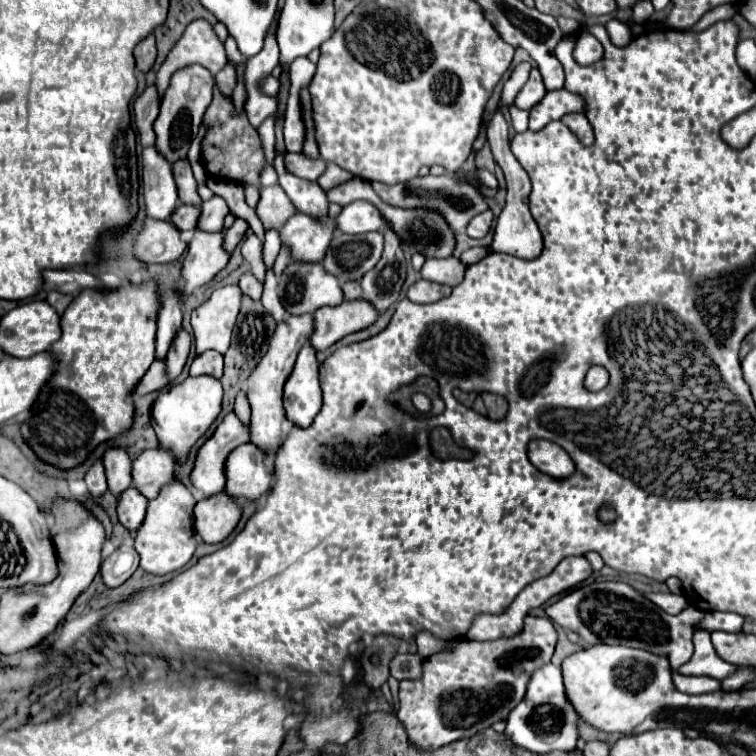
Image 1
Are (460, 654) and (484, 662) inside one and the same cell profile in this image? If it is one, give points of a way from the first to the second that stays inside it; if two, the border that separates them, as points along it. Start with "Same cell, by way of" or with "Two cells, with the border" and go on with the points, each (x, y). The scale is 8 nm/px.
Same cell, by way of (461, 653)

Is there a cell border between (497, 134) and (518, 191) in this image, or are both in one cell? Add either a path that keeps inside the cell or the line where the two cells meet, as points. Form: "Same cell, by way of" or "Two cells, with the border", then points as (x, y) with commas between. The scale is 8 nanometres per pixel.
Same cell, by way of (509, 162)

